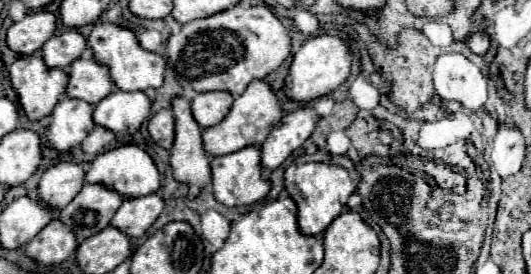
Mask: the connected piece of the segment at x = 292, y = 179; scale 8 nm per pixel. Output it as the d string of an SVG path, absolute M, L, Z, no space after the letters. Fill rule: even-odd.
M321 152L303 154L295 158L285 170L285 190L297 206L297 226L305 236L321 234L343 212L345 202L355 192L359 180L357 170L347 156L325 156L323 160L319 158L323 158Z

